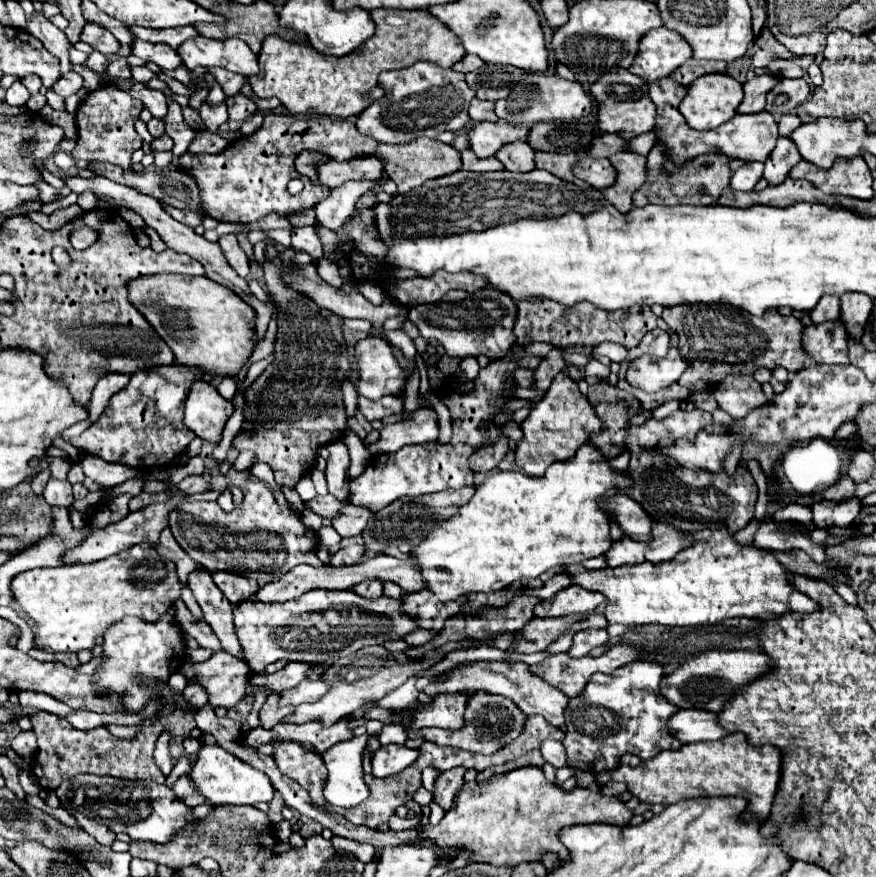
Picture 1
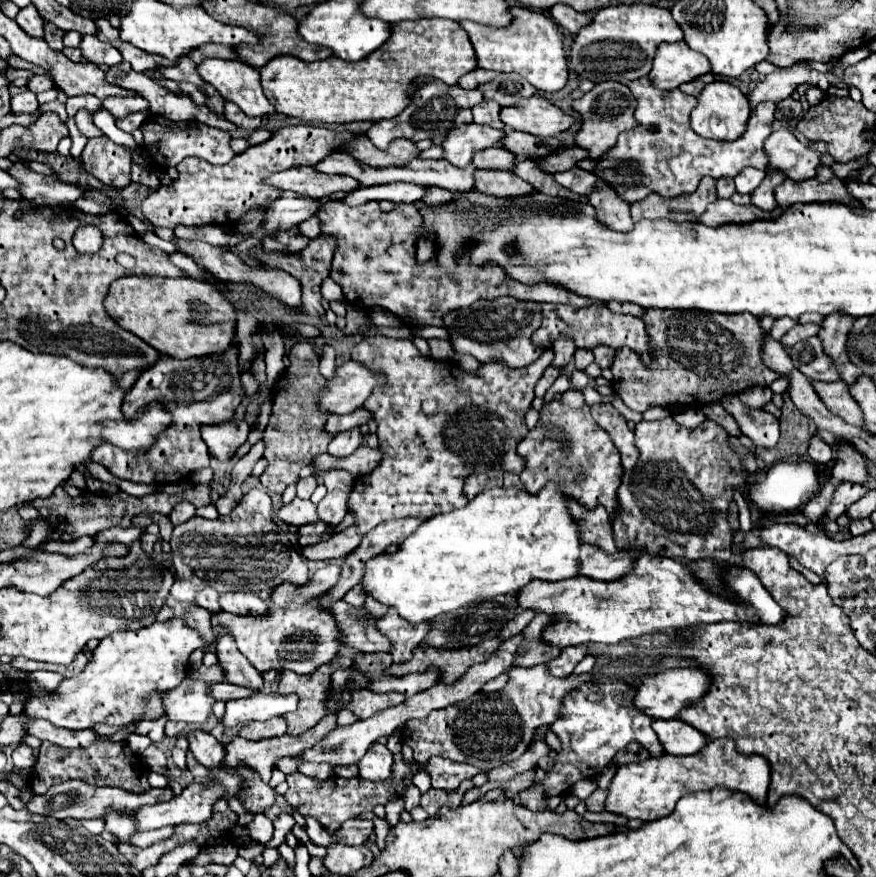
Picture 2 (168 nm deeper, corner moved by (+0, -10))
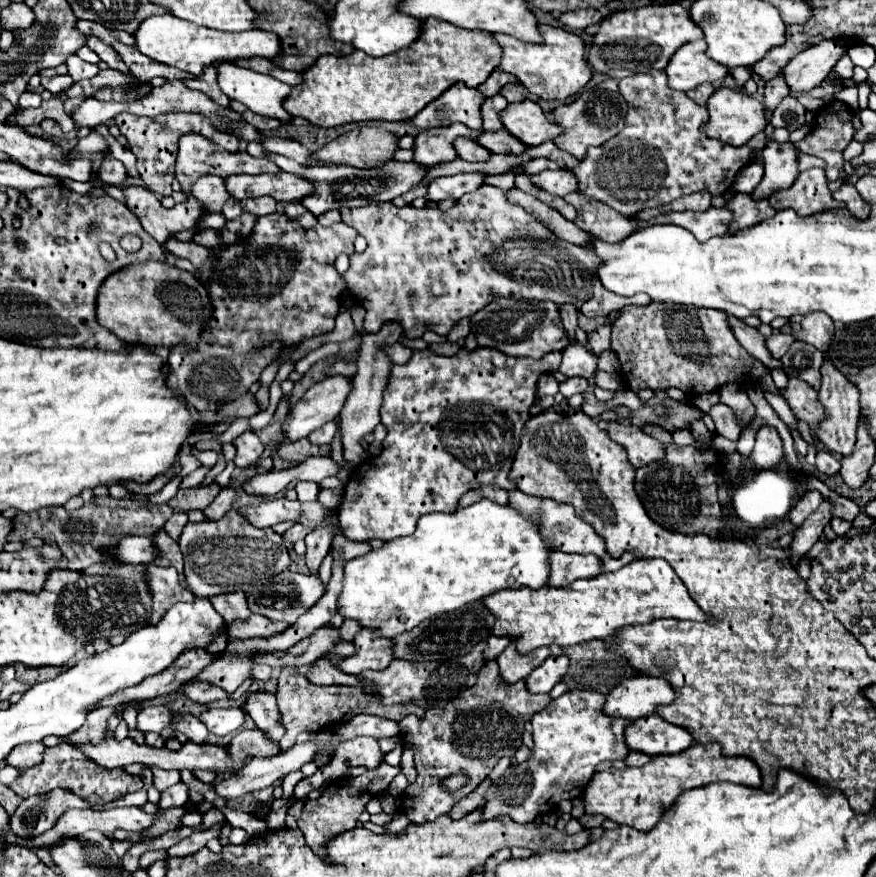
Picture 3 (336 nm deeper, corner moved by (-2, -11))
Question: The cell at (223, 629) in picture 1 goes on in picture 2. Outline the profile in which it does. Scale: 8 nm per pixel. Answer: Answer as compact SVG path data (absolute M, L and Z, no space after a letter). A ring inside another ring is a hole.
M224 632L216 638L216 654L218 654L218 664L224 670L224 678L232 684L248 686L248 688L264 688L262 674L246 662L246 658L240 654L236 648L236 640L230 632Z

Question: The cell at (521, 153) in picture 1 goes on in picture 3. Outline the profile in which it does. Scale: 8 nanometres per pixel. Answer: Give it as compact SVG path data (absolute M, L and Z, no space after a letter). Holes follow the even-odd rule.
M458 137L458 139L454 139L454 147L456 147L458 157L464 159L464 161L486 161L490 157L490 151L484 149L484 147L480 147L472 139Z

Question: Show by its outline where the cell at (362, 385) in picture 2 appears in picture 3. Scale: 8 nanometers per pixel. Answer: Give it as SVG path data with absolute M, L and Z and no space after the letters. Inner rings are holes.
M336 375L326 377L312 385L302 399L290 409L286 421L282 423L282 433L290 441L300 441L312 431L320 429L324 423L334 421L348 397L350 379Z

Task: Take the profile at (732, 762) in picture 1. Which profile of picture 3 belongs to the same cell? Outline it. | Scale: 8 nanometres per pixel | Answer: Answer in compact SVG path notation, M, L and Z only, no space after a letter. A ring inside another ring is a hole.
M718 743L692 745L686 751L674 755L654 755L652 761L644 767L626 767L624 771L610 769L594 773L582 795L584 813L604 815L610 821L618 825L628 825L636 831L650 831L658 823L664 809L668 809L682 791L702 787L714 781L760 787L760 771L756 771L756 765L752 765L750 759L720 755Z

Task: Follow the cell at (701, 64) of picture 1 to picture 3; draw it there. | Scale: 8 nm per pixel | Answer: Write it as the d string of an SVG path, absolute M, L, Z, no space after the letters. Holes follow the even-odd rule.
M706 83L706 85L700 85L700 87L692 89L692 91L688 91L686 95L690 95L690 99L694 99L696 103L700 103L700 105L704 107L704 105L706 105L706 101L708 101L708 97L712 95L712 91L714 91L714 89L712 89L712 85L708 85L708 83Z

